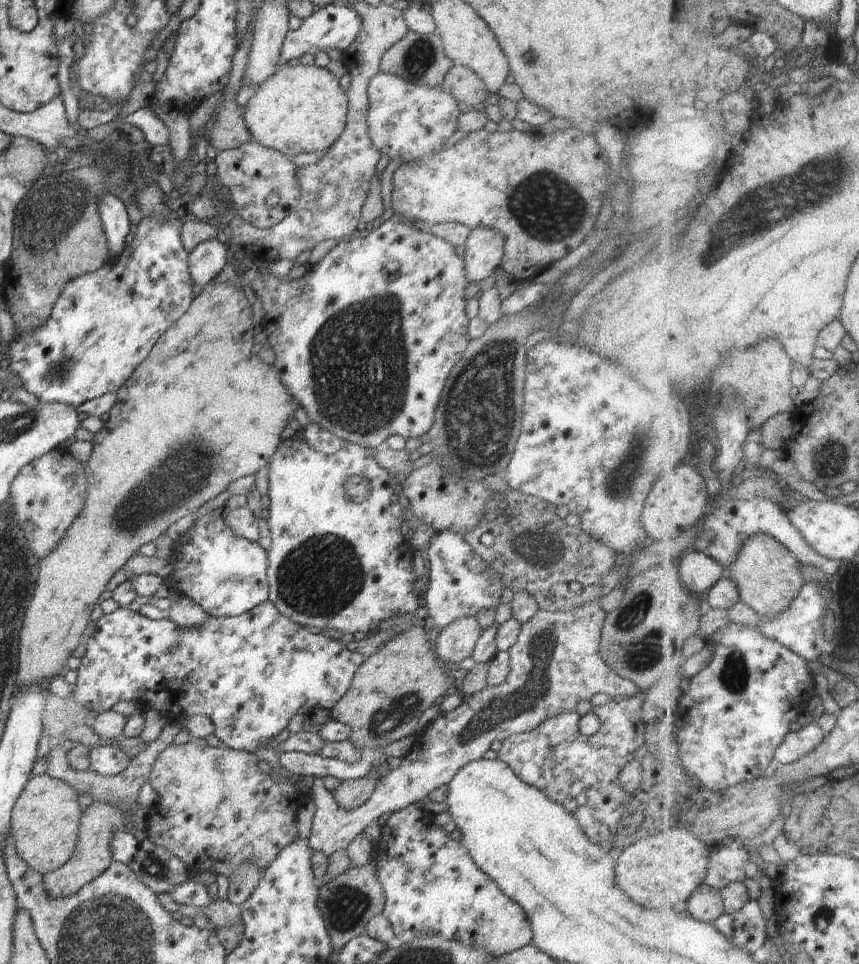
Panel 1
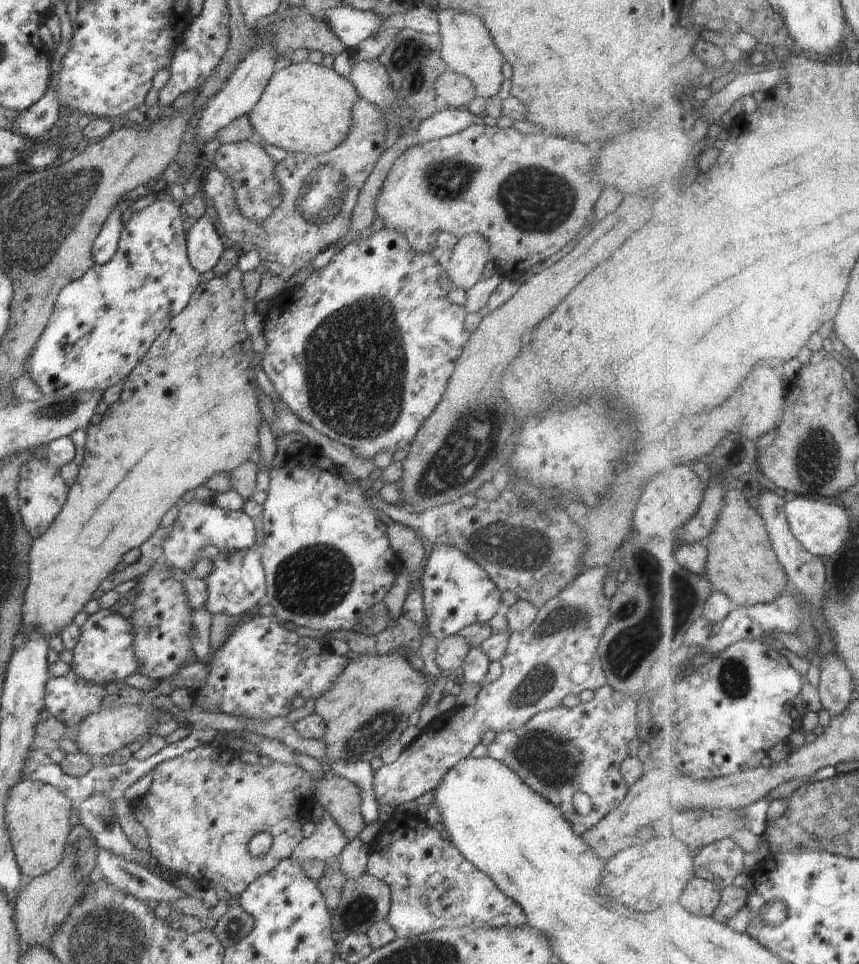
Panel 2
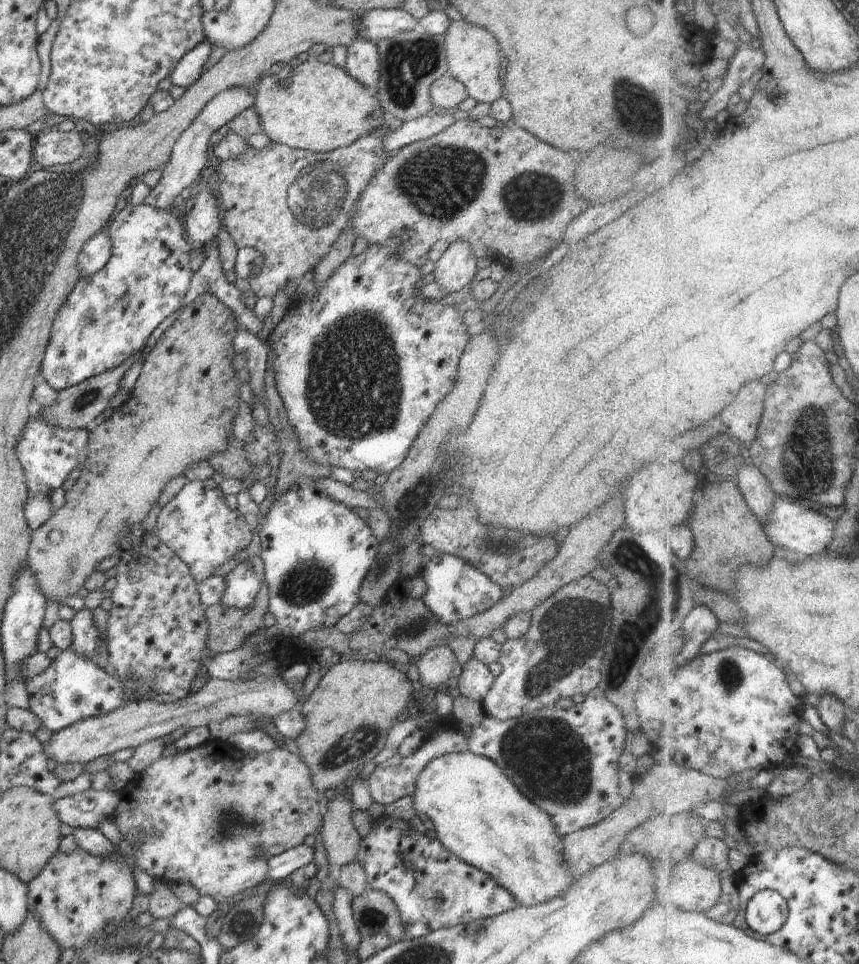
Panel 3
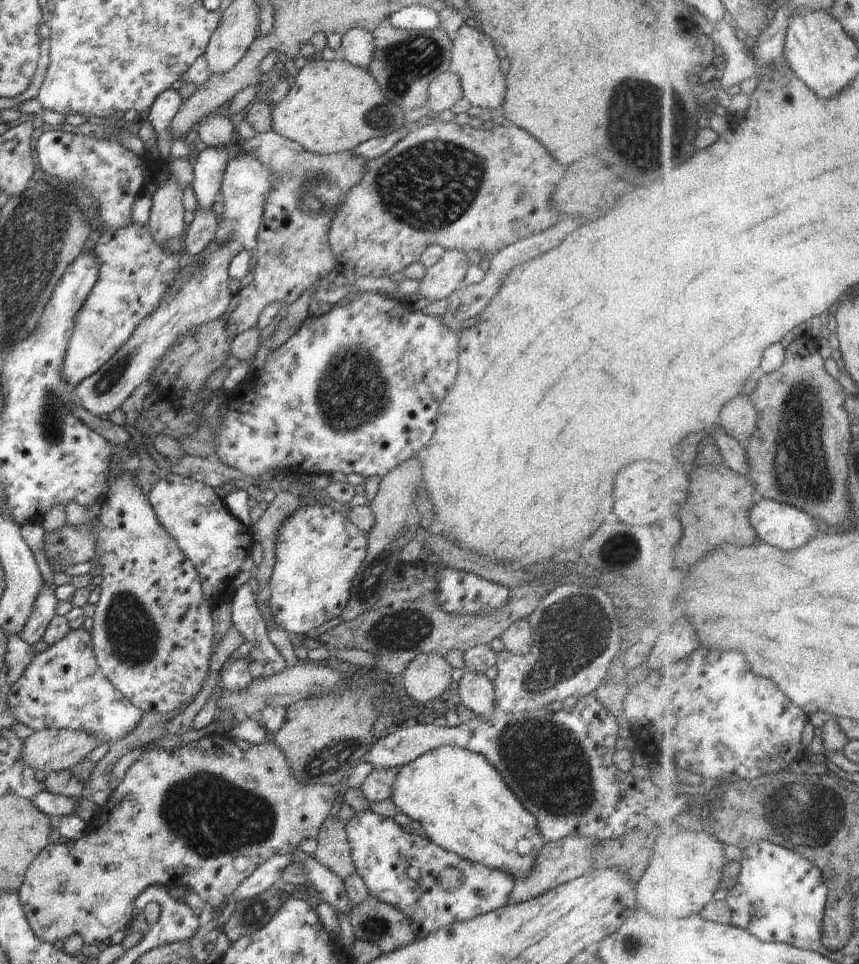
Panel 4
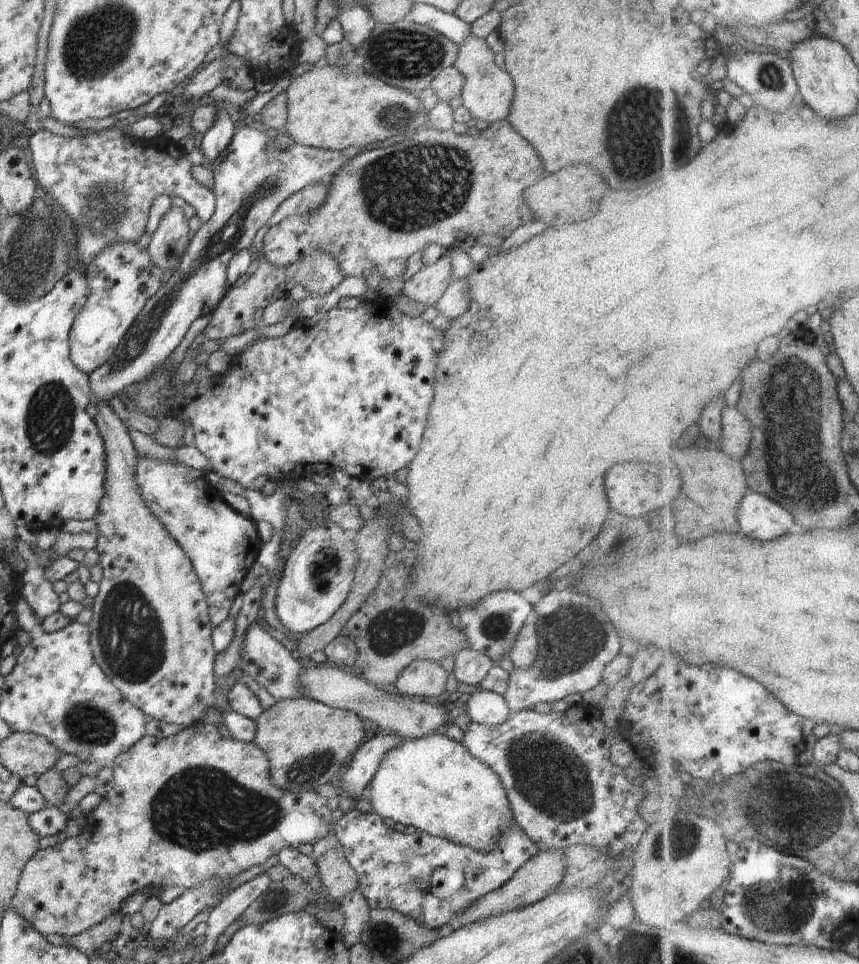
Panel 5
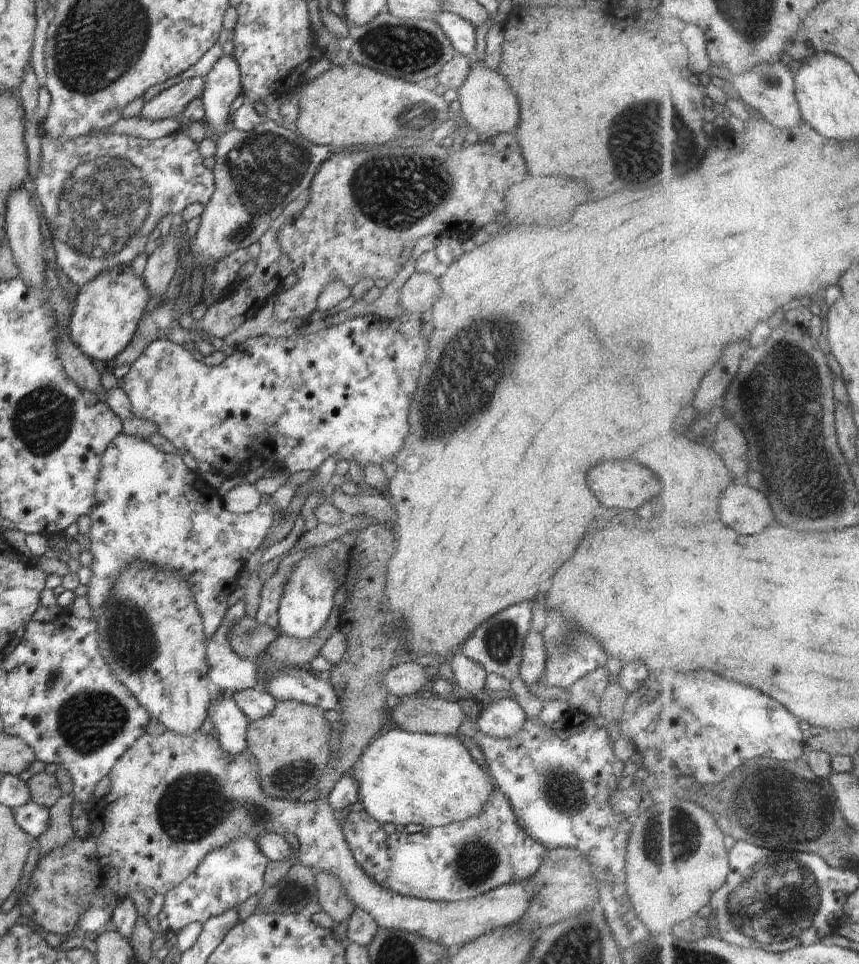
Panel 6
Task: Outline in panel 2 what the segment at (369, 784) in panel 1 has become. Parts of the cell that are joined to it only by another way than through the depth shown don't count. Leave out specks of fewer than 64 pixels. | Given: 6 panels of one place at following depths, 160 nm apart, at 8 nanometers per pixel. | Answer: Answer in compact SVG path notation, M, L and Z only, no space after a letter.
M327 775L316 783L315 802L331 814L347 842L358 837L365 828L361 800L361 788L344 777Z

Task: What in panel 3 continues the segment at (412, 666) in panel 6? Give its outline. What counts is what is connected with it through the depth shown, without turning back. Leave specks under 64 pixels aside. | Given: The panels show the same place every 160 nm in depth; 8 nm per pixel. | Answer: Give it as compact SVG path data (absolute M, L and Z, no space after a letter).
M438 645L428 649L414 660L418 666L421 683L429 686L431 693L441 690L454 674L454 666L458 665L457 656L448 645Z

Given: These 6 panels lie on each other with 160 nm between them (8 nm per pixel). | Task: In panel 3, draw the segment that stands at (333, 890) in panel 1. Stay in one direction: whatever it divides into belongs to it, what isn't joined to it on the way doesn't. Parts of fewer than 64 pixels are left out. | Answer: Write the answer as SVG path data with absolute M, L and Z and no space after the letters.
M368 886L364 894L351 900L351 905L356 928L362 937L382 933L396 940L405 938L398 907L384 891Z

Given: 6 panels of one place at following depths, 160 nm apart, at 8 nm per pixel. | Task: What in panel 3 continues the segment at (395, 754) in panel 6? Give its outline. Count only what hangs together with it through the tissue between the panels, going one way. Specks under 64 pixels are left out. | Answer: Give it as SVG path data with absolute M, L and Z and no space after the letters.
M469 750L433 758L416 779L413 797L416 812L432 820L434 830L431 833L444 848L493 878L522 906L548 903L578 880L564 858L562 837L556 832L552 819L530 802L493 760Z

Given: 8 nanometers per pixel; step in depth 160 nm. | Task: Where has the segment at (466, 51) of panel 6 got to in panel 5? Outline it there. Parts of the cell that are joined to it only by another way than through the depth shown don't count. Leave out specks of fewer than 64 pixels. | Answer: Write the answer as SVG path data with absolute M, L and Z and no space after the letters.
M416 3L406 14L409 22L420 24L448 38L457 47L471 35L470 25L453 13L446 13L426 3Z

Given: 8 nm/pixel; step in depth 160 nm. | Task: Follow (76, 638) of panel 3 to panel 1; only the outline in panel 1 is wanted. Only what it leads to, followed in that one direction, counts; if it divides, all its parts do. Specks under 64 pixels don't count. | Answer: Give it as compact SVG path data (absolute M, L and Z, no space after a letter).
M269 600L255 606L252 610L245 612L237 617L208 617L199 627L184 628L180 627L172 620L165 618L153 621L139 612L132 611L128 607L120 607L109 615L103 615L92 624L92 628L87 632L84 639L87 648L86 655L81 658L80 667L77 669L77 681L72 689L73 704L78 708L81 714L88 712L97 712L102 714L110 710L114 704L120 700L132 700L140 707L140 711L145 713L147 710L158 710L167 720L186 720L196 715L208 717L215 726L214 734L224 746L237 751L246 751L254 753L260 748L269 748L268 742L275 740L276 736L288 726L296 714L308 714L315 708L330 710L333 708L352 684L353 676L365 661L365 657L357 650L350 651L340 641L331 638L326 633L318 634L309 630L307 627L296 624L293 620L286 618Z

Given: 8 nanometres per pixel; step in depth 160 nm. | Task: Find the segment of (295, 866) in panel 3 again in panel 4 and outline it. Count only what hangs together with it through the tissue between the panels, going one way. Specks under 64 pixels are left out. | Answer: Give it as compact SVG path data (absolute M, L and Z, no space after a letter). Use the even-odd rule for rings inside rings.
M274 855L272 858L257 866L252 874L245 878L233 892L228 905L238 904L240 901L266 892L272 886L280 885L281 872L292 862L297 861L298 855ZM293 855L293 858L290 856Z

